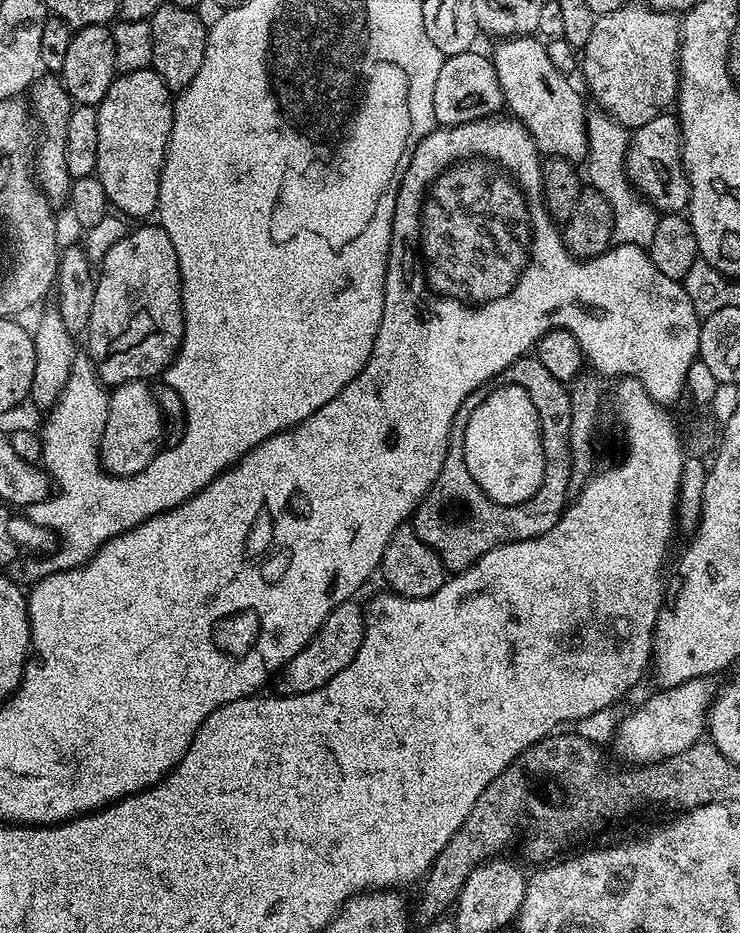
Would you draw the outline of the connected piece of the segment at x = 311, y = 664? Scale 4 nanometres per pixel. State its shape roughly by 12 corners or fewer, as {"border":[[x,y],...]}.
{"border":[[347,600],[278,673],[286,696],[318,690],[358,654],[366,612]]}

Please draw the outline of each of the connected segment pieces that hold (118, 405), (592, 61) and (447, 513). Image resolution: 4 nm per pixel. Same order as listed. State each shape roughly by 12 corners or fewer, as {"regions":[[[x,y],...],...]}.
{"regions":[[[144,380],[111,389],[100,467],[138,474],[162,447]],[[626,2],[582,49],[589,97],[627,130],[680,87],[673,13]],[[458,406],[446,462],[414,513],[418,538],[452,574],[499,544],[546,534],[534,511],[508,512],[471,477]]]}

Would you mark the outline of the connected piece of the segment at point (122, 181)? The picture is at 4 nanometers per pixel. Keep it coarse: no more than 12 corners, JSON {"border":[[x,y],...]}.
{"border":[[151,67],[96,112],[94,177],[128,216],[157,211],[173,97]]}

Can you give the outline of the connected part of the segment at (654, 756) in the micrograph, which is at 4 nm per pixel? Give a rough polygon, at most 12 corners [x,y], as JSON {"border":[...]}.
{"border":[[707,679],[656,690],[616,725],[636,766],[693,748],[705,735]]}

